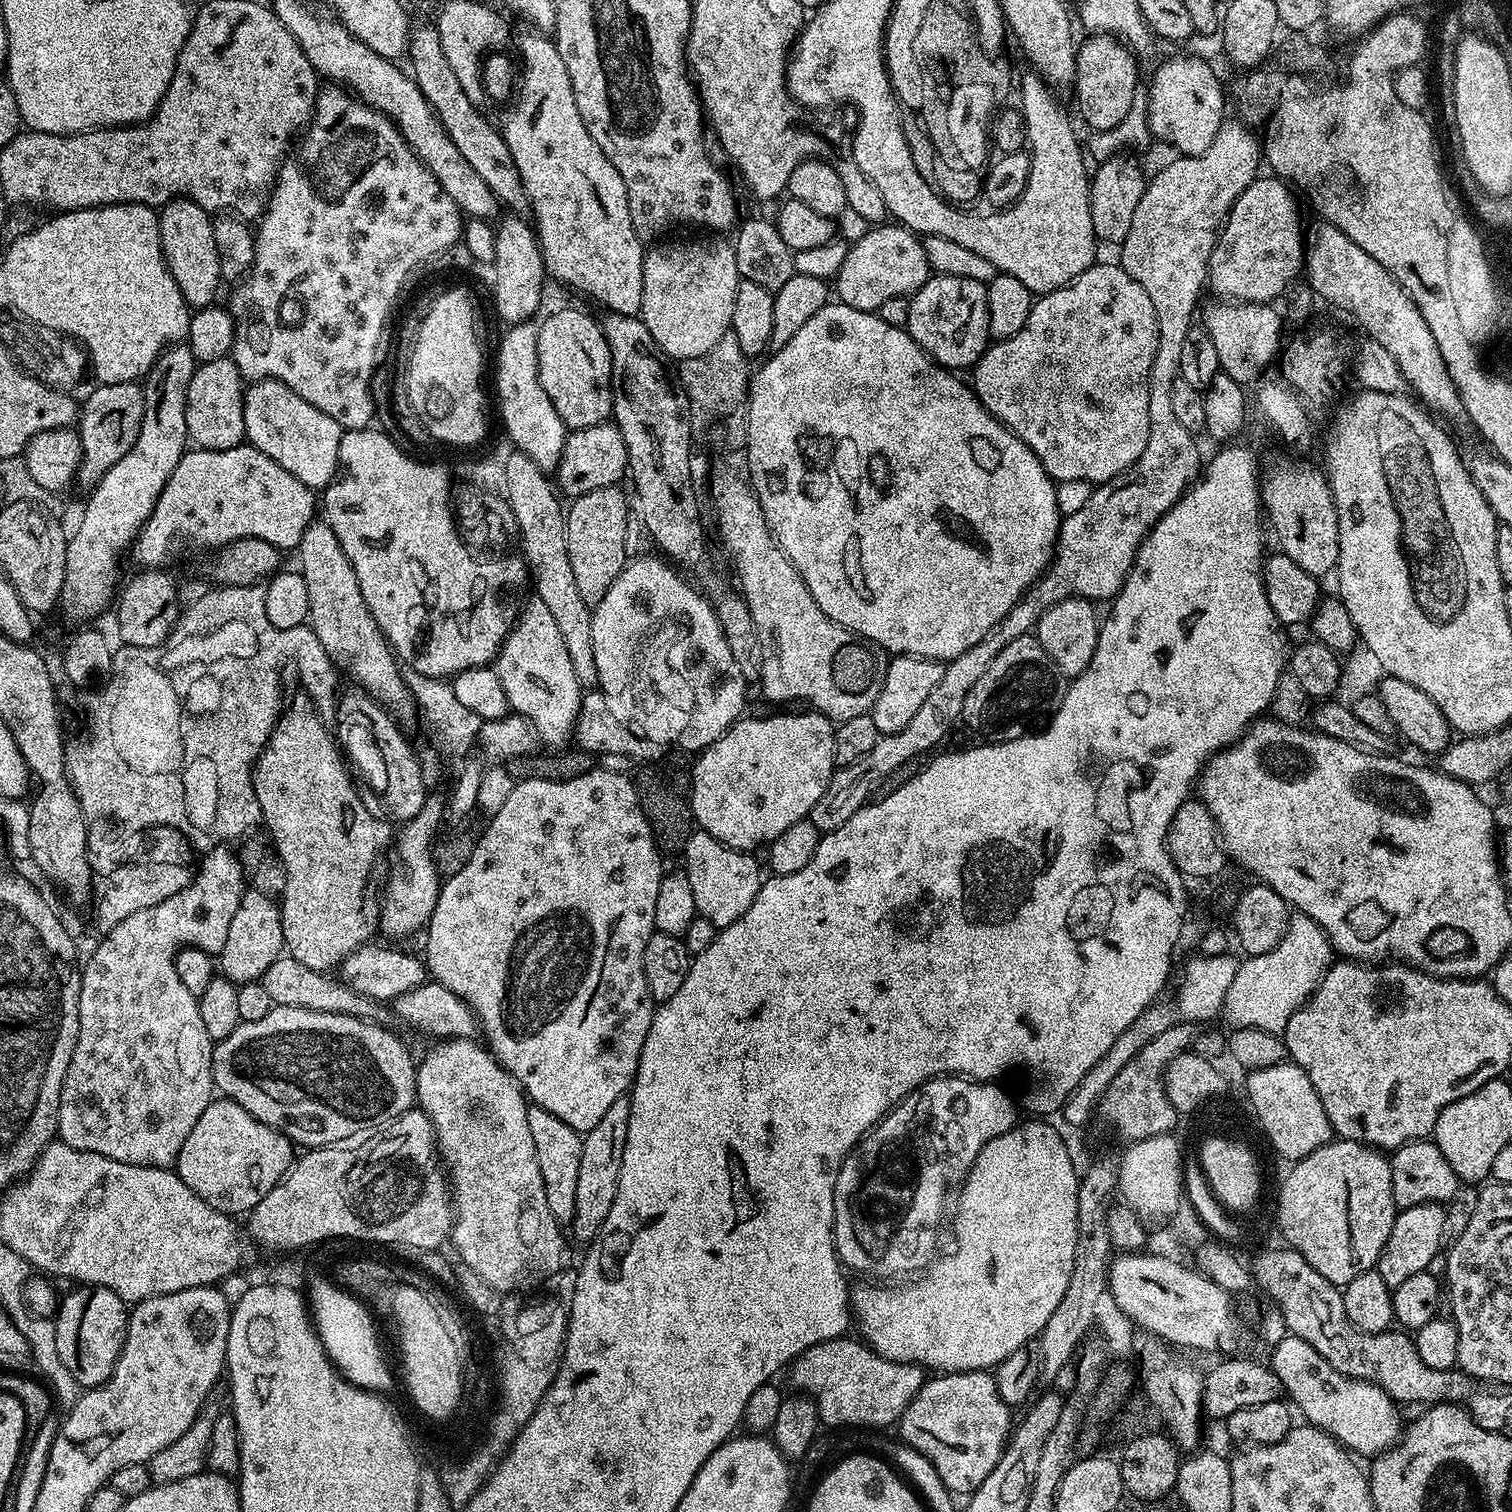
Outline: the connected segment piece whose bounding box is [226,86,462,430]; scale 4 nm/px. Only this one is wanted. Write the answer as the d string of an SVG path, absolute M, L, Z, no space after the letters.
M328 86L328 88L319 93L316 98L316 106L314 109L314 115L310 121L310 127L307 129L308 137L300 144L300 153L297 156L289 155L287 159L281 163L280 170L278 173L278 179L271 189L270 195L266 200L266 207L263 209L262 215L259 217L258 223L255 225L254 237L256 239L256 245L254 246L254 262L252 263L252 269L249 270L248 275L243 280L239 281L235 285L236 288L232 292L232 297L226 301L226 307L228 313L232 315L232 321L234 322L234 342L232 343L232 351L230 353L233 362L238 366L241 377L245 381L255 382L257 380L280 380L286 386L290 386L295 390L299 396L306 398L306 402L310 402L310 406L318 406L318 410L322 410L322 414L330 414L330 418L334 418L334 422L340 424L341 429L351 430L353 428L366 428L373 423L376 407L374 406L374 398L372 397L372 375L375 374L378 361L376 361L376 355L380 352L380 343L384 340L384 327L388 324L388 315L392 312L392 307L396 304L396 299L400 296L400 291L404 288L404 283L408 280L408 275L419 266L423 260L428 260L431 256L438 257L441 254L447 252L451 246L455 245L462 236L462 213L459 206L452 201L450 194L446 194L446 190L442 190L442 186L438 186L438 182L434 178L434 174L430 174L430 170L426 165L419 160L412 148L404 140L404 136L401 134L399 127L393 124L391 120L382 112L377 112L375 108L364 104L360 100L357 100L355 95L351 91L345 90L340 86Z

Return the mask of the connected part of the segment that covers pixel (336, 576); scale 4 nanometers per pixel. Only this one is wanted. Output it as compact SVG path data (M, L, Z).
M313 519L312 525L302 534L298 555L306 594L310 598L310 627L318 634L318 642L322 642L333 665L341 673L348 672L351 683L367 692L392 716L404 722L410 719L412 712L414 714L414 701L404 681L401 665L380 633L378 622L374 622L366 606L366 598L362 598L358 574L354 574L354 566L350 566L350 558L346 558L346 550L342 550L342 542L338 542L327 520Z

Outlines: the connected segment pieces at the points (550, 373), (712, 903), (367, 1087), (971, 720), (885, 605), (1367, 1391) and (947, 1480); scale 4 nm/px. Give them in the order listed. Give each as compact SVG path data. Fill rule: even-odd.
M564 308L546 317L539 330L536 339L538 378L542 382L542 390L546 390L546 398L554 402L554 410L558 410L565 429L583 430L605 423L612 414L612 355L603 327L576 308Z
M703 830L693 831L682 853L682 870L690 878L697 916L701 916L719 930L738 922L754 902L762 883L760 864L752 852L731 848Z
M275 1005L266 1018L243 1021L229 1036L215 1041L212 1083L221 1097L238 1102L242 1110L258 1118L258 1122L276 1128L293 1145L304 1144L305 1149L343 1145L390 1120L397 1120L413 1107L416 1098L414 1059L407 1046L382 1025L346 1014Z
M1035 635L1014 638L1014 642L990 662L990 670L978 678L974 690L966 694L963 723L968 723L980 738L988 742L1017 740L1039 729L1060 709L1068 686L1064 673L1048 657Z
M830 302L822 310L818 310L818 314L814 314L814 318L810 318L810 322L806 322L806 326L802 326L802 330L798 330L798 334L794 334L794 338L790 338L790 342L786 342L786 346L782 346L782 350L772 352L769 357L769 360L757 372L755 369L748 386L748 415L746 417L748 443L746 453L748 452L748 472L752 475L750 487L762 506L762 514L766 518L773 538L776 539L776 545L798 570L798 574L806 582L814 602L818 602L818 606L822 606L822 614L826 614L835 624L849 628L851 632L863 636L865 640L878 645L889 654L921 656L927 660L939 660L941 662L958 658L958 654L970 650L970 646L974 646L974 642L978 642L978 638L982 638L982 634L986 634L986 630L990 630L990 626L994 626L1023 598L1024 593L1043 576L1048 565L1051 564L1052 553L1056 551L1056 535L1060 532L1060 521L1062 519L1058 498L1056 497L1057 485L1052 477L1046 474L1046 470L1042 466L1042 462L1038 462L1034 450L1030 446L1026 446L1026 442L1022 442L1022 438L1018 438L1013 434L1003 422L994 419L984 409L982 402L971 387L965 381L963 384L956 377L959 375L955 371L941 368L936 361L929 358L916 345L914 338L909 336L905 329L895 328L887 322L882 322L882 318L877 313L852 310L850 314L844 314L844 304Z
M1291 1334L1284 1336L1282 1342L1271 1345L1270 1352L1270 1367L1274 1374L1278 1374L1278 1382L1287 1399L1297 1409L1304 1408L1304 1416L1308 1419L1305 1421L1309 1425L1333 1436L1349 1452L1357 1457L1375 1458L1400 1439L1401 1409L1397 1401L1376 1384L1368 1380L1349 1380L1334 1370L1334 1366L1330 1366L1314 1346L1310 1346L1310 1342L1302 1342L1302 1338Z
M945 1372L925 1379L918 1394L900 1415L899 1439L934 1466L953 1497L971 1497L998 1466L1014 1427L1013 1409L998 1394L995 1375L983 1372Z

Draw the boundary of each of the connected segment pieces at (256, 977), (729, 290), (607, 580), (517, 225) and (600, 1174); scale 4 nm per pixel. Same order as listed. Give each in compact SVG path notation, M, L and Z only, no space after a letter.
M248 890L240 897L238 910L234 918L230 918L226 946L222 946L218 953L219 971L225 981L236 986L257 983L266 974L266 970L270 970L270 962L277 960L285 951L279 903L275 899L271 900L262 892L264 890L254 891L258 892Z
M712 238L706 242L664 244L650 248L643 262L643 294L640 317L656 344L665 355L674 360L700 357L727 337L733 320L734 298L741 282L737 270L735 247L724 238Z
M613 486L602 490L590 490L590 494L582 494L571 501L565 519L566 550L569 551L571 569L574 570L575 585L582 596L582 601L589 606L602 602L602 597L610 586L614 586L614 578L622 571L628 553L628 500L624 497L623 487Z
M523 215L506 216L501 224L495 225L496 241L490 271L492 271L492 300L496 303L496 312L505 320L505 325L511 326L531 321L532 315L539 310L540 299L544 296L546 273L535 227Z
M622 1098L602 1114L598 1126L583 1133L582 1162L578 1166L578 1191L574 1198L574 1218L570 1221L570 1236L573 1241L581 1240L587 1246L596 1239L602 1230L602 1222L606 1222L606 1214L610 1214L610 1206L614 1206L614 1194L618 1194L618 1178L622 1170L622 1154L626 1150L626 1129L630 1126L630 1099Z

